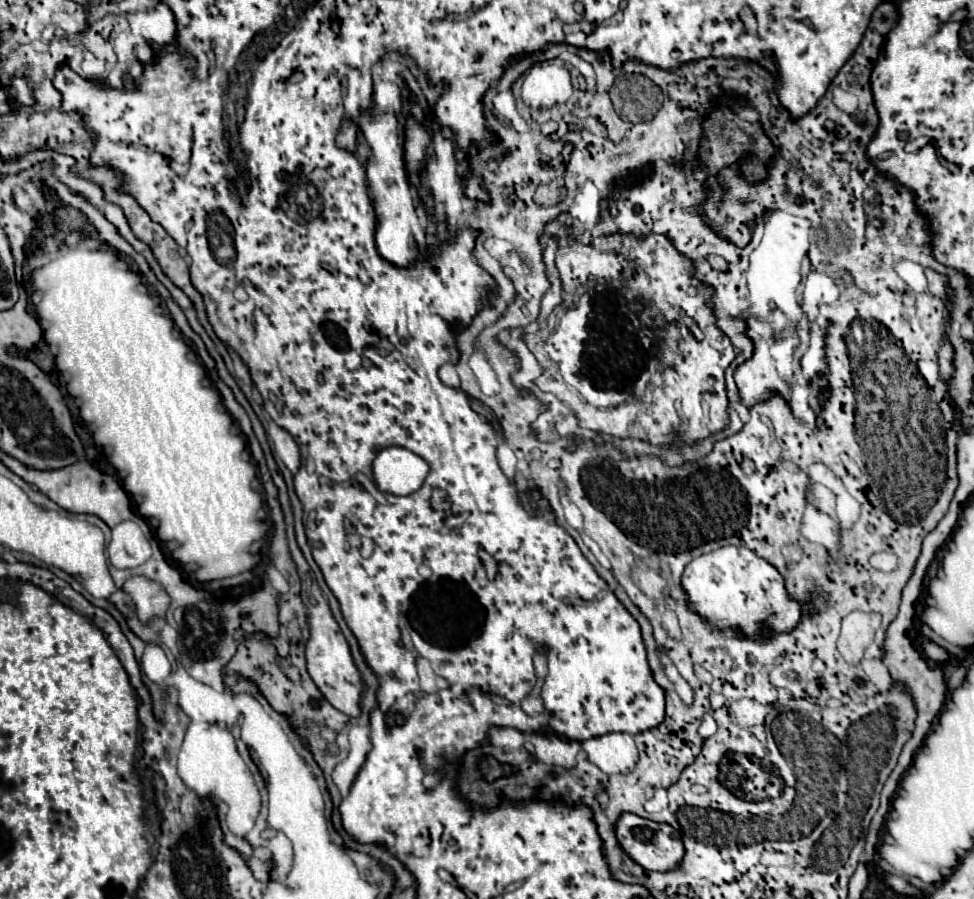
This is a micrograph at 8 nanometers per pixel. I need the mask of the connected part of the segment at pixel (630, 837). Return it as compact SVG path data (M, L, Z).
M624 813L618 819L616 837L618 837L618 843L622 845L622 849L638 865L642 865L648 871L672 871L674 867L678 867L678 863L682 861L682 855L684 855L682 837L674 827L670 827L668 823L656 823L656 821L638 817L634 813Z

